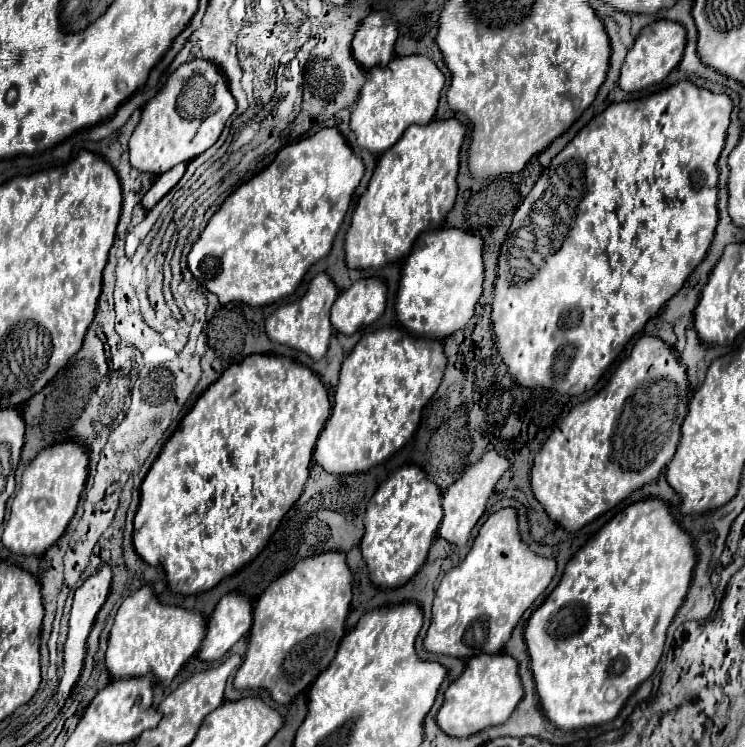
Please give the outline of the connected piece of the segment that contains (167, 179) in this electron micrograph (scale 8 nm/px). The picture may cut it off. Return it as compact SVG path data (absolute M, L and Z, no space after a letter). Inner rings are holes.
M179 162L175 168L163 172L163 176L159 176L157 182L155 182L155 184L149 188L149 192L143 196L143 200L141 200L143 208L145 208L145 210L151 210L151 208L181 180L185 168L187 168L187 164L185 164L185 162Z

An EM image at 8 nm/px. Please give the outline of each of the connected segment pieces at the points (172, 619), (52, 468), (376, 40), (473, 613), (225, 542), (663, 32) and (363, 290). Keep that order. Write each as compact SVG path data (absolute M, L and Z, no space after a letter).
M147 584L135 594L127 596L115 614L105 654L107 672L113 678L137 678L153 674L159 684L169 686L181 666L199 650L203 634L205 620L199 612L161 604L153 594L151 584Z
M75 442L53 444L39 452L23 472L21 490L11 504L11 516L3 532L3 546L13 554L41 556L65 532L71 516L75 514L81 490L87 480L87 454Z
M371 12L363 22L361 26L357 28L355 36L353 36L353 56L355 60L363 66L363 68L373 68L373 66L387 66L393 58L393 44L397 40L397 26L393 22L393 18L387 14L387 12Z
M503 508L491 514L479 528L467 558L443 576L435 594L435 606L445 600L457 600L461 604L459 620L447 630L437 630L433 620L423 640L425 650L455 658L501 652L513 632L513 626L535 602L535 598L549 586L553 574L555 560L541 558L523 544L517 530L517 512L513 508Z
M251 354L241 364L233 364L231 368L227 368L223 372L223 376L219 380L215 380L201 394L201 398L195 402L193 410L181 420L177 432L173 432L171 438L165 442L161 454L157 456L157 460L153 462L153 466L149 468L145 480L141 484L141 500L139 500L139 508L135 514L135 530L133 530L133 546L135 546L137 554L151 566L159 566L159 562L161 562L171 590L175 594L183 594L183 596L207 592L213 586L217 586L223 578L235 574L239 568L249 564L265 548L271 534L277 530L281 518L289 512L289 508L301 496L303 484L307 482L307 476L309 476L315 442L329 418L329 412L331 412L329 394L327 394L323 382L319 380L319 376L315 372L311 372L307 366L293 362L291 358L275 356L275 354Z
M657 20L653 24L647 24L641 34L637 36L635 44L627 52L627 58L621 66L621 76L619 76L619 86L625 92L635 92L643 90L647 86L659 84L665 80L665 76L679 64L683 50L685 50L685 28L679 22L671 20Z
M361 278L357 280L349 290L343 290L339 294L339 300L335 300L335 308L331 308L331 324L341 334L355 334L359 328L375 322L383 310L385 310L385 296L387 286L379 278Z

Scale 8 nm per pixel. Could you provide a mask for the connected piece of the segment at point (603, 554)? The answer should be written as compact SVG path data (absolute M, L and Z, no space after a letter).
M659 498L627 506L579 548L569 560L561 582L531 614L523 632L539 704L555 728L575 730L597 726L619 714L625 700L659 664L667 628L685 600L693 568L695 550L691 538Z

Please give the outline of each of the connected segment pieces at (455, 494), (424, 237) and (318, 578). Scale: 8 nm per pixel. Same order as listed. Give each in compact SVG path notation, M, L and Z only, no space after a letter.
M491 450L477 464L469 466L465 470L465 474L445 490L445 494L443 494L443 512L445 512L445 516L443 516L443 522L439 526L439 536L441 538L445 538L447 542L451 542L455 546L465 546L469 542L473 526L483 516L487 500L493 494L493 488L495 488L497 480L503 476L503 472L507 468L509 468L507 458L503 458L495 450Z
M439 228L421 232L405 258L399 290L397 318L409 332L427 338L447 338L465 328L475 314L475 304L483 286L483 240L459 228Z
M325 552L297 562L259 596L245 662L237 670L233 686L237 690L265 688L277 704L289 704L333 660L345 634L349 604L351 570L341 552Z

